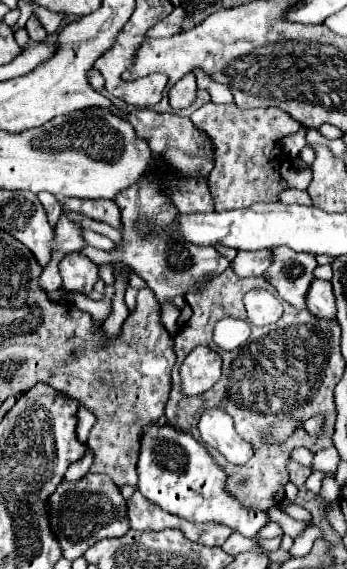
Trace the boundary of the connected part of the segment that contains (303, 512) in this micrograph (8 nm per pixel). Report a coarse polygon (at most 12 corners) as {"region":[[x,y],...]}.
{"region":[[296,504],[282,508],[296,520],[312,524],[312,514]]}

